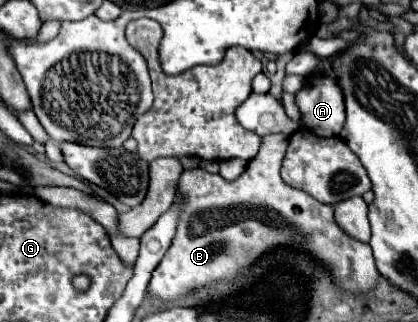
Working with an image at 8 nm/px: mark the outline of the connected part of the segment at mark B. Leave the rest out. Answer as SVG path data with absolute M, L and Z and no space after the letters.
M285 134L265 136L259 154L233 182L201 168L191 168L181 174L179 186L181 192L185 192L185 208L181 208L181 220L177 222L173 242L153 272L149 292L161 300L175 300L191 288L217 280L235 280L235 274L249 268L255 258L279 244L307 250L323 260L349 292L365 294L375 288L379 272L371 246L341 232L335 224L333 206L321 204L307 192L289 188L289 184L281 180L279 170L285 150Z

